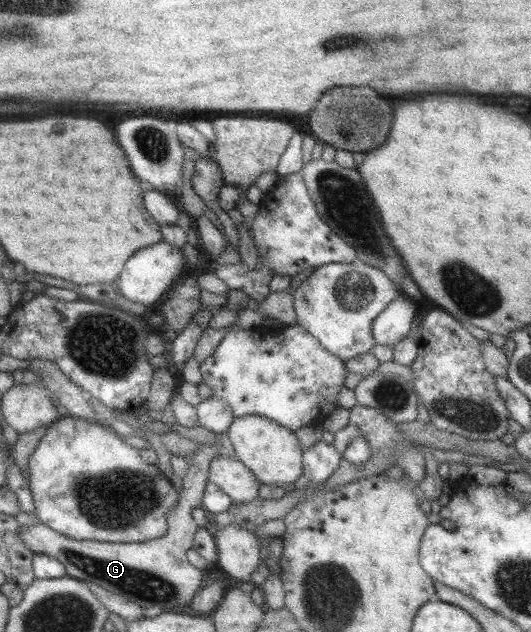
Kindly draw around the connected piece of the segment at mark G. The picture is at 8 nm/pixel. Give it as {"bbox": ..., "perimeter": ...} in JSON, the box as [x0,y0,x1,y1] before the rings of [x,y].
{"bbox":[18,435,219,612],"perimeter":[[[219,435],[213,444],[200,444],[200,447],[193,453],[193,456],[191,456],[192,464],[187,466],[186,473],[183,478],[181,478],[182,490],[177,494],[178,503],[176,503],[174,509],[165,512],[167,532],[162,537],[155,538],[152,541],[131,543],[74,540],[73,538],[68,538],[51,530],[44,524],[38,523],[28,527],[21,526],[18,532],[20,540],[22,540],[22,543],[30,552],[46,554],[52,558],[58,559],[64,565],[66,575],[72,578],[80,581],[94,581],[94,583],[98,583],[99,586],[102,586],[102,588],[108,590],[108,592],[119,595],[129,602],[142,606],[142,608],[156,604],[159,605],[164,612],[183,612],[187,609],[192,598],[202,589],[202,582],[204,582],[204,576],[206,574],[205,570],[200,570],[192,566],[192,564],[186,560],[186,550],[192,547],[193,538],[196,536],[196,532],[199,529],[196,522],[191,518],[190,510],[194,510],[194,508],[198,508],[200,504],[202,504],[204,488],[208,481],[209,463],[212,461],[212,458],[218,457],[219,455]]]}

